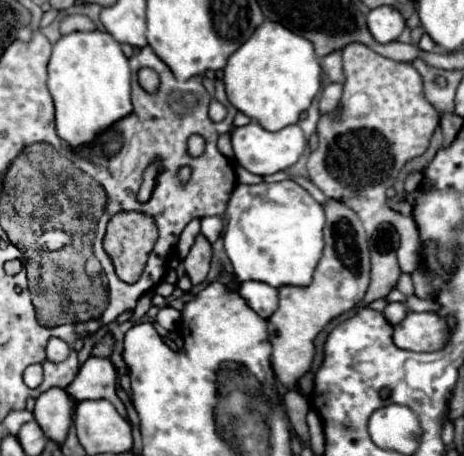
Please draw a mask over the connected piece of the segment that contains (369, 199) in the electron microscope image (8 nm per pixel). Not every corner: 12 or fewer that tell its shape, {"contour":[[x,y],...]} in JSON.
{"contour":[[348,44],[338,118],[320,116],[308,176],[368,236],[414,220],[386,188],[426,152],[438,112],[412,66]]}

